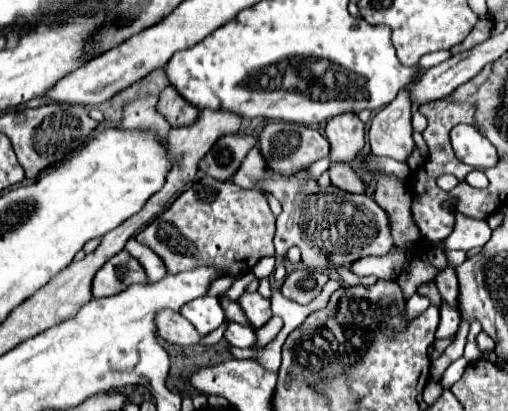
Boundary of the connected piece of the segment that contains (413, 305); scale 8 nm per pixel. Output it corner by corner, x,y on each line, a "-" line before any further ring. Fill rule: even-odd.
415,293
415,295
411,295
411,299
407,301
407,317
409,319
413,319
413,317
417,317
419,313
423,313
427,307
429,307
429,297
425,297
425,295
419,295
419,293

